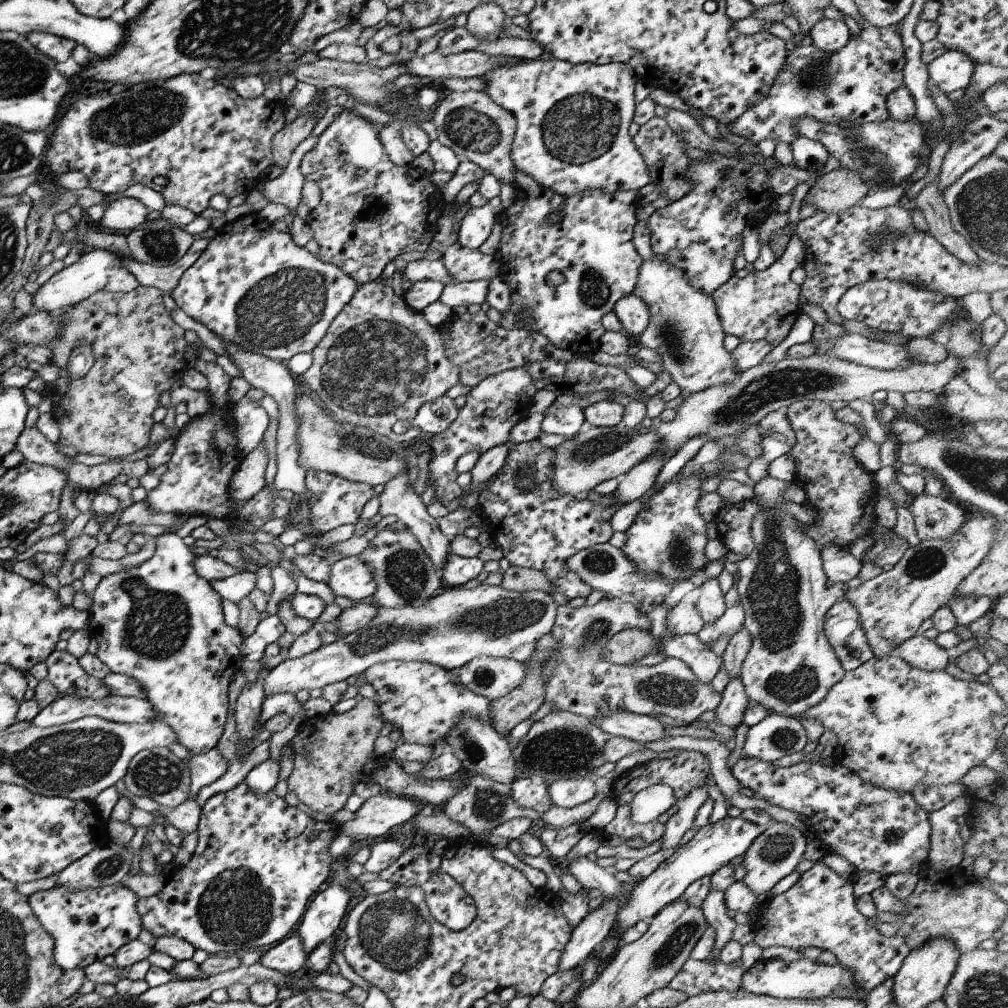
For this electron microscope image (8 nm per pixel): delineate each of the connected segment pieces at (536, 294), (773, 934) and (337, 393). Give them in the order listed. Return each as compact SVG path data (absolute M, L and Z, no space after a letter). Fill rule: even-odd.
M514 168L513 177L514 201L504 209L497 222L502 226L499 246L496 249L496 259L501 270L499 278L507 285L509 304L500 312L501 319L497 325L510 329L517 325L515 314L522 306L528 306L533 316L532 330L541 333L553 347L575 352L577 357L585 357L583 350L591 346L591 350L599 348L600 336L604 333L601 317L612 312L616 300L628 295L635 288L638 270L642 258L635 252L631 244L632 232L636 220L634 212L639 197L636 191L605 192L599 189L587 189L564 197L540 187L530 176L524 175ZM563 204L561 220L557 224L546 224L545 218L558 210ZM551 270L559 270L565 281L553 288L543 281L545 274Z
M815 861L813 866L799 875L799 878L785 892L772 896L761 907L762 921L755 926L753 942L763 949L768 946L786 946L803 948L812 944L820 950L828 950L835 956L836 961L847 967L854 976L855 982L866 992L875 988L887 977L893 978L901 963L910 951L901 937L890 937L879 934L877 930L867 924L867 918L855 909L855 897L851 889L851 882L847 882L834 870L827 868L823 861Z
M371 281L360 285L354 295L331 320L323 338L311 350L312 363L301 380L312 390L314 398L325 408L334 422L365 427L399 444L414 445L421 430L409 426L404 433L395 434L391 428L397 420L413 420L417 409L458 383L458 368L444 353L441 333L427 324L421 313L405 304L402 296L395 296L390 285Z

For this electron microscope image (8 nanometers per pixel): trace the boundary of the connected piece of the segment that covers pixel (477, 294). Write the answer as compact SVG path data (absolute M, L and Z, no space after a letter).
M463 281L460 283L447 283L440 292L437 300L451 310L455 306L469 306L481 304L485 300L489 281Z

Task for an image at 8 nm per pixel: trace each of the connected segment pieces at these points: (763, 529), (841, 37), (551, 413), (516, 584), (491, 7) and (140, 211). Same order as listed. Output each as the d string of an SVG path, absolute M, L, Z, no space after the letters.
M768 474L753 483L753 500L758 508L750 522L753 548L733 568L739 573L736 591L737 604L741 605L744 612L743 627L751 637L751 646L740 666L739 677L745 694L751 702L761 704L768 712L797 718L823 700L830 688L843 676L843 667L826 639L823 623L829 607L839 597L843 597L849 588L847 583L829 582L822 569L820 546L802 531L793 516L777 508L785 501L782 496L788 485Z
M819 19L808 32L809 44L820 51L832 53L843 48L850 39L847 26L843 21Z
M565 405L564 407L546 408L540 430L545 434L561 434L569 438L577 433L581 423L585 422L582 408L579 405Z
M509 565L501 573L502 578L499 586L505 590L516 593L522 593L523 591L541 591L547 594L555 591L548 582L547 577L535 569Z
M481 3L467 13L464 27L475 38L492 41L502 34L503 18L505 18L505 14L498 4Z
M115 196L106 203L99 224L113 233L126 234L131 229L142 226L147 216L145 206L132 197Z

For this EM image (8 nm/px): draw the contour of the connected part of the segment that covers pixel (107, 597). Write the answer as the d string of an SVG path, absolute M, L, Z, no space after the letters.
M175 525L167 527L166 530L157 535L155 550L153 556L142 562L139 566L131 567L118 573L111 573L99 580L97 586L91 594L91 602L88 607L88 625L85 630L91 639L96 640L96 657L107 666L111 673L119 673L126 677L132 678L144 690L144 698L154 712L154 720L163 721L175 735L177 744L181 744L183 748L187 748L193 755L205 754L208 750L215 747L217 740L223 732L223 724L227 716L227 688L233 675L241 669L242 656L239 652L239 645L243 642L243 637L235 627L228 626L223 621L221 613L220 596L209 586L208 581L203 580L195 574L195 569L192 565L192 560L195 556L188 550L188 546L183 543L183 540L177 536L175 529L180 528Z

